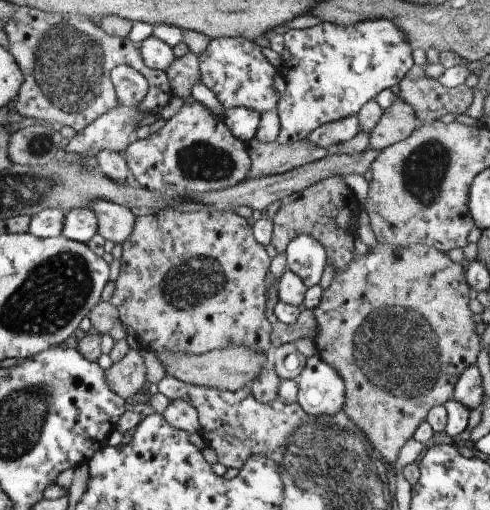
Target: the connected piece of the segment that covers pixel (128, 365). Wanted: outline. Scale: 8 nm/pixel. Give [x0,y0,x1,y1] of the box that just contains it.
[105,348,147,399]

